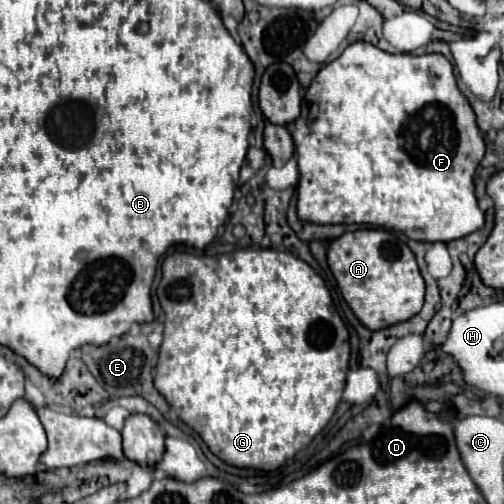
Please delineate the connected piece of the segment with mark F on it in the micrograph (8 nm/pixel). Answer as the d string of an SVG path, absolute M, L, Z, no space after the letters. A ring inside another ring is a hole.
M354 42L350 44L336 60L326 64L310 84L310 88L304 94L302 102L302 114L294 122L296 130L294 134L294 146L298 154L298 170L300 170L300 182L298 182L298 218L304 222L314 224L372 224L382 226L388 230L404 232L408 238L418 242L450 242L464 238L476 230L480 230L486 222L484 212L478 206L476 190L474 190L474 174L478 164L484 158L486 142L482 138L482 132L476 124L476 116L472 106L468 104L466 96L460 92L452 64L442 54L424 54L424 56L410 56L410 54L390 54L374 44L368 42Z

